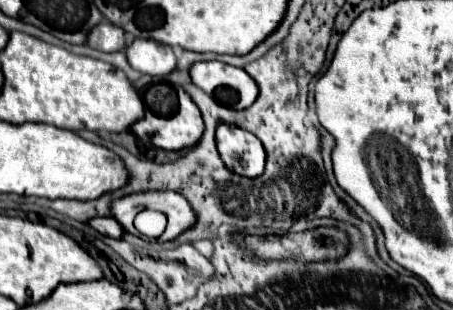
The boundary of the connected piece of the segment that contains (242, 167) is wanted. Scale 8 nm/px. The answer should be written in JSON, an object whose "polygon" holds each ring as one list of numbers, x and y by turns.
{"polygon":[[235,125,217,127,217,149,227,169,245,175,259,177,265,167,265,151,261,141]]}

